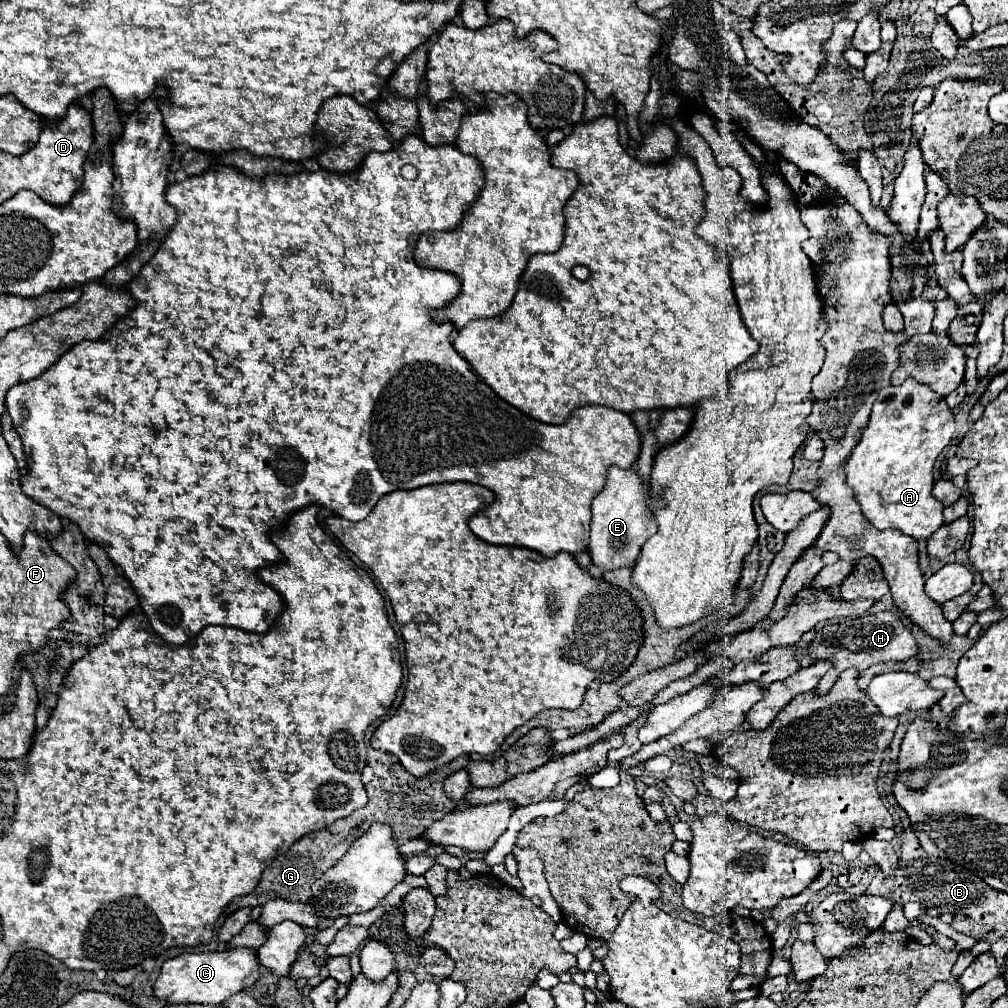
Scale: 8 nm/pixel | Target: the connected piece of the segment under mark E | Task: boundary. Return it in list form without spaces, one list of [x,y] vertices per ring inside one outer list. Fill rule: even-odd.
[[[610,467],[604,491],[592,501],[592,531],[590,531],[590,557],[602,571],[632,567],[648,537],[656,533],[656,521],[648,511],[648,489],[634,469]]]

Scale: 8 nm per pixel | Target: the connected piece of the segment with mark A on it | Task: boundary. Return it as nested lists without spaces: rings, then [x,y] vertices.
[[[906,379],[902,385],[888,385],[878,391],[876,403],[872,407],[868,425],[860,429],[860,439],[856,441],[852,455],[846,463],[846,485],[854,491],[856,501],[860,503],[862,515],[876,529],[898,529],[914,539],[928,539],[942,523],[944,505],[932,497],[932,469],[936,457],[950,443],[954,435],[954,415],[946,405],[944,397],[932,391],[928,385],[918,383],[916,379]]]

